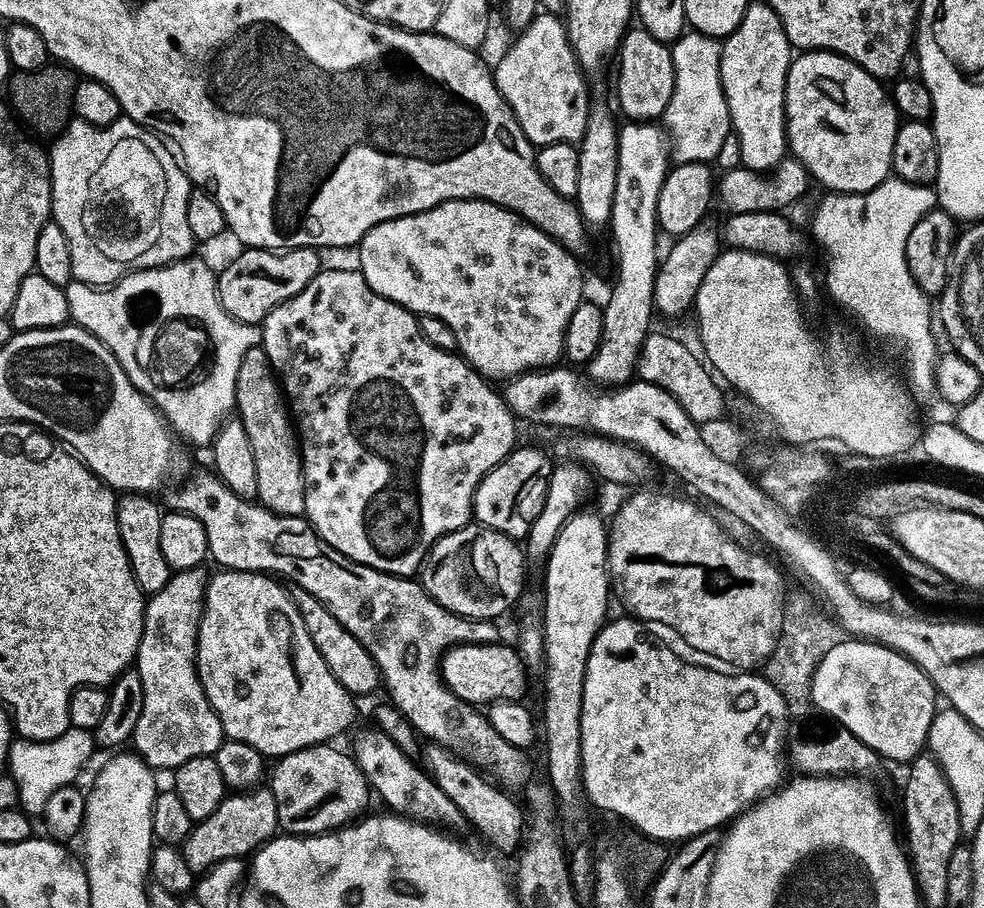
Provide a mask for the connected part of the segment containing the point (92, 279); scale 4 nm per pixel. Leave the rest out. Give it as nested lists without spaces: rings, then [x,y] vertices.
[[[76,118],[67,125],[67,128],[64,129],[57,140],[60,141],[57,142],[56,149],[50,152],[52,216],[54,217],[54,223],[66,234],[68,245],[72,251],[72,275],[79,283],[93,286],[115,286],[124,277],[131,276],[134,272],[143,272],[149,268],[171,266],[177,262],[183,262],[193,255],[192,247],[194,247],[194,241],[190,230],[190,222],[188,221],[188,200],[192,196],[194,185],[188,179],[188,173],[182,167],[181,161],[174,155],[173,149],[157,133],[135,124],[127,118],[115,120],[108,128],[98,129],[94,129],[85,120]]]

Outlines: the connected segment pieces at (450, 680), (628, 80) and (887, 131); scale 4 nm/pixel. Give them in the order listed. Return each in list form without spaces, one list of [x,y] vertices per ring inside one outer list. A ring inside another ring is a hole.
[[[504,642],[458,645],[444,654],[441,677],[457,697],[474,708],[486,708],[499,700],[523,701],[528,692],[528,672],[523,655]]]
[[[643,30],[629,31],[624,37],[624,43],[620,45],[618,61],[620,60],[620,81],[616,84],[616,92],[620,95],[620,108],[628,115],[632,122],[656,122],[667,112],[667,107],[675,92],[675,64],[672,57],[673,49],[664,44],[658,38],[654,38],[651,32]]]
[[[835,52],[800,54],[792,61],[786,94],[788,147],[791,155],[796,155],[808,167],[809,174],[833,193],[873,192],[893,175],[892,155],[902,117],[889,89],[887,92],[884,88],[887,87],[865,68],[845,56],[837,56]]]

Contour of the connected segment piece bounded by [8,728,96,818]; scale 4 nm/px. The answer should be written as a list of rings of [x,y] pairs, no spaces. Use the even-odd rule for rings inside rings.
[[[69,729],[66,735],[48,743],[16,740],[9,752],[9,773],[18,788],[19,805],[31,817],[41,817],[46,803],[58,790],[71,787],[78,774],[96,751],[95,735],[80,729]]]

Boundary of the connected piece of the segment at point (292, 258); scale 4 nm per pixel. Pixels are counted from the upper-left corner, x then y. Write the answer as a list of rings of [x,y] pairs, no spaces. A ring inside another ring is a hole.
[[[294,248],[282,252],[244,250],[241,253],[218,281],[222,306],[240,324],[263,325],[264,319],[279,304],[287,304],[305,292],[322,271],[321,253],[315,248]]]

